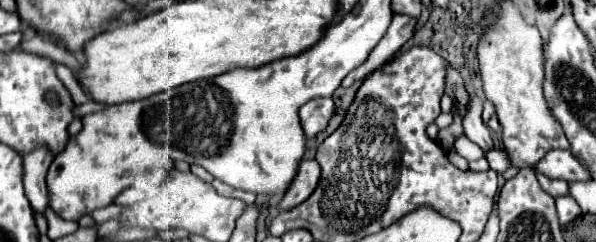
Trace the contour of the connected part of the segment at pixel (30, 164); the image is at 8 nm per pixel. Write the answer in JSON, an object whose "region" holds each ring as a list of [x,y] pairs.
{"region":[[[36,147],[30,153],[22,155],[22,179],[24,179],[24,193],[30,201],[30,205],[44,213],[48,207],[48,189],[44,183],[44,171],[48,171],[48,165],[52,163],[52,151],[48,147]]]}

